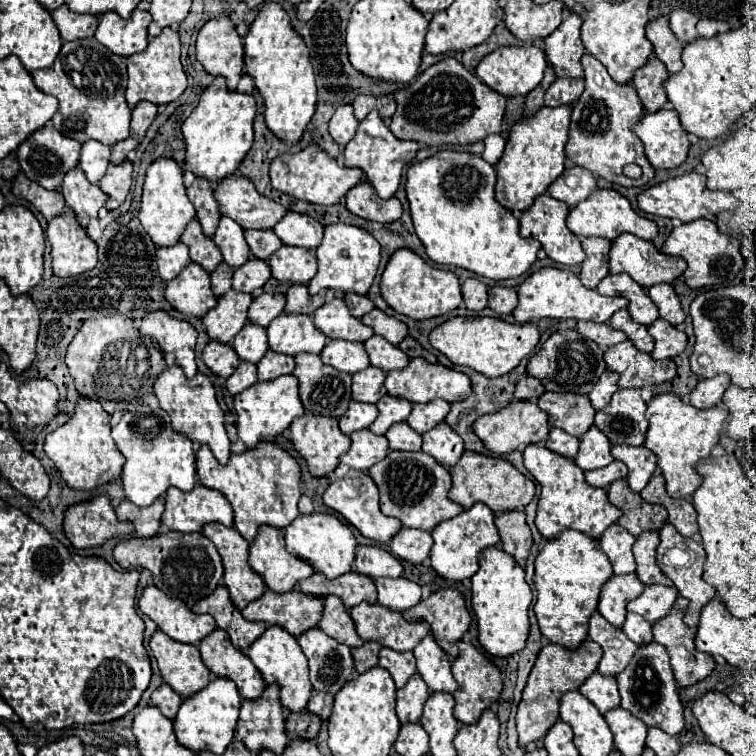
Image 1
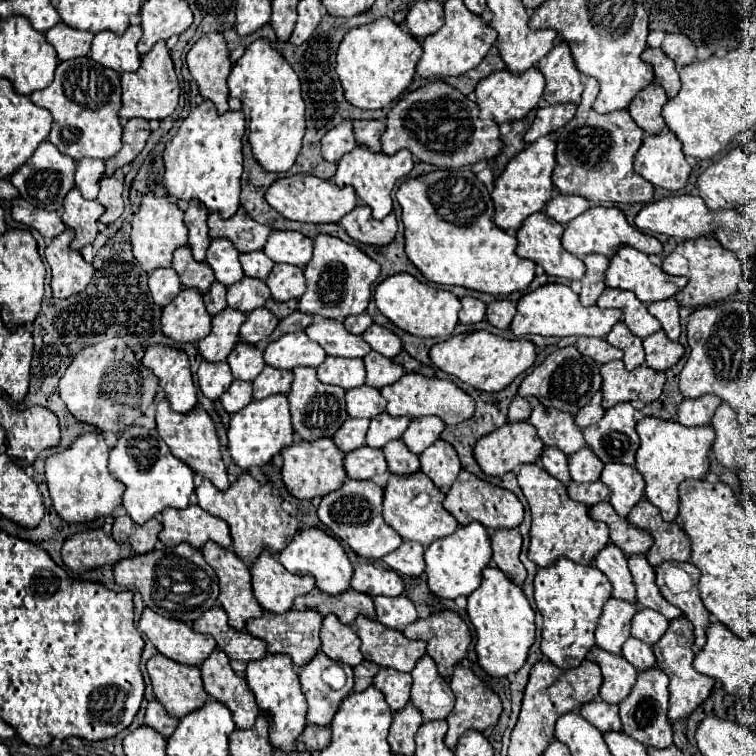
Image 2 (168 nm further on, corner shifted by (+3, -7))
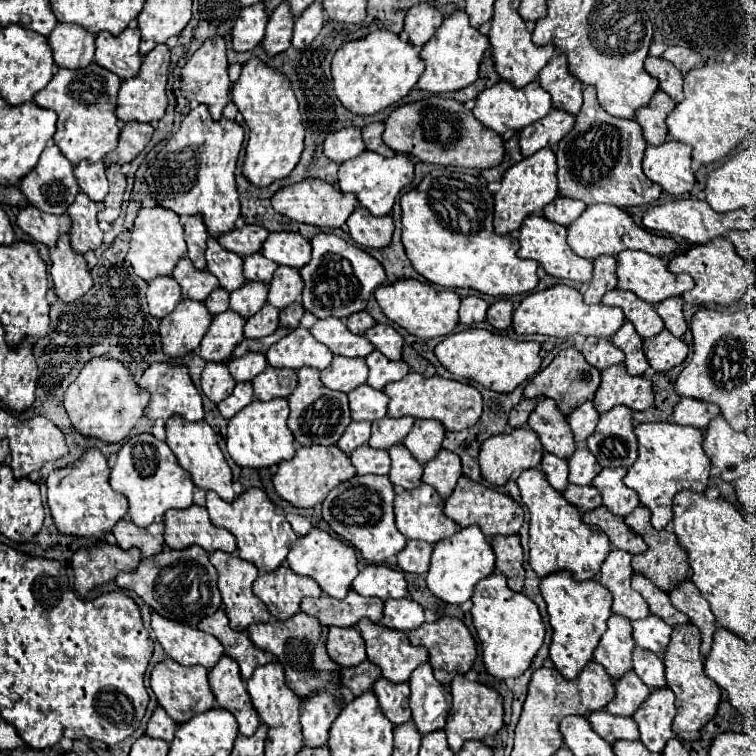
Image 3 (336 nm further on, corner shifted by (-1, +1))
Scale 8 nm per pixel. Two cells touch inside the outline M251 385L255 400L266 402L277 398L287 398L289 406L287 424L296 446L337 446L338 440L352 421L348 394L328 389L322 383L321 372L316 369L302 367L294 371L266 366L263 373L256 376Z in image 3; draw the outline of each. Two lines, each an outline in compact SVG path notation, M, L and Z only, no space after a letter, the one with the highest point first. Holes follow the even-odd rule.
M266 366L263 373L251 382L255 400L266 402L277 398L287 398L296 388L297 371Z
M310 367L297 369L298 381L292 394L287 397L289 406L288 429L292 432L296 446L337 446L344 430L352 418L348 394L328 389L321 380L321 372Z

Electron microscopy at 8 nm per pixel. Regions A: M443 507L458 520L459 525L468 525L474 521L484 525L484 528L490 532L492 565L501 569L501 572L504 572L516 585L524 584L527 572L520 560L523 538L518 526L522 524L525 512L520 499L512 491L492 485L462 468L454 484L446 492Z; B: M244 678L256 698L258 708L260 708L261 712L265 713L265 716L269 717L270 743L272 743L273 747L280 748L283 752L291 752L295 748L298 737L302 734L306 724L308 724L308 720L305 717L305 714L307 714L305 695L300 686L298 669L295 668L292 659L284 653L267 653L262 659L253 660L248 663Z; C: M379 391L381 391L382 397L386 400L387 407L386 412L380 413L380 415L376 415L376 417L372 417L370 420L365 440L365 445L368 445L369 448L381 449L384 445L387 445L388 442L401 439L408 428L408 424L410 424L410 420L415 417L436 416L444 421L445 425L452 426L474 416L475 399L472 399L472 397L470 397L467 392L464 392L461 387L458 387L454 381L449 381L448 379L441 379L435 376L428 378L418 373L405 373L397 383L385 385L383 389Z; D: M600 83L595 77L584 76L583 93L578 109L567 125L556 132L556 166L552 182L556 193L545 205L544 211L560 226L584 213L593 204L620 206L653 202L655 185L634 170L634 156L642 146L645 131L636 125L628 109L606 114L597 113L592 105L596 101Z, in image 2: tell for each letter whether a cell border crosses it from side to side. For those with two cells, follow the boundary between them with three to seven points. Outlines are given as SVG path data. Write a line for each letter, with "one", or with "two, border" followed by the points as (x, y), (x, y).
A: two, border (517, 528), (498, 528), (490, 533)
B: one
C: two, border (386, 412), (394, 416), (404, 415), (410, 419)
D: two, border (556, 192), (583, 195), (592, 204)

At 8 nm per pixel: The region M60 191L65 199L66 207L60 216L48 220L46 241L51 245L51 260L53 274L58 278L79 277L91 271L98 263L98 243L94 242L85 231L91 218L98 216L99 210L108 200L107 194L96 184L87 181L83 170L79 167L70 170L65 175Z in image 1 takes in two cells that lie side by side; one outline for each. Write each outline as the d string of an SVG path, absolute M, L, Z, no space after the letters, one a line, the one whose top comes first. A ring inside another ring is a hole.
M79 167L67 172L60 191L66 207L75 212L79 225L83 229L87 228L91 218L98 216L97 213L108 200L107 194L104 194L98 185L87 181L87 177Z
M70 208L48 220L45 235L51 245L52 271L58 278L79 277L97 266L98 243L79 225Z

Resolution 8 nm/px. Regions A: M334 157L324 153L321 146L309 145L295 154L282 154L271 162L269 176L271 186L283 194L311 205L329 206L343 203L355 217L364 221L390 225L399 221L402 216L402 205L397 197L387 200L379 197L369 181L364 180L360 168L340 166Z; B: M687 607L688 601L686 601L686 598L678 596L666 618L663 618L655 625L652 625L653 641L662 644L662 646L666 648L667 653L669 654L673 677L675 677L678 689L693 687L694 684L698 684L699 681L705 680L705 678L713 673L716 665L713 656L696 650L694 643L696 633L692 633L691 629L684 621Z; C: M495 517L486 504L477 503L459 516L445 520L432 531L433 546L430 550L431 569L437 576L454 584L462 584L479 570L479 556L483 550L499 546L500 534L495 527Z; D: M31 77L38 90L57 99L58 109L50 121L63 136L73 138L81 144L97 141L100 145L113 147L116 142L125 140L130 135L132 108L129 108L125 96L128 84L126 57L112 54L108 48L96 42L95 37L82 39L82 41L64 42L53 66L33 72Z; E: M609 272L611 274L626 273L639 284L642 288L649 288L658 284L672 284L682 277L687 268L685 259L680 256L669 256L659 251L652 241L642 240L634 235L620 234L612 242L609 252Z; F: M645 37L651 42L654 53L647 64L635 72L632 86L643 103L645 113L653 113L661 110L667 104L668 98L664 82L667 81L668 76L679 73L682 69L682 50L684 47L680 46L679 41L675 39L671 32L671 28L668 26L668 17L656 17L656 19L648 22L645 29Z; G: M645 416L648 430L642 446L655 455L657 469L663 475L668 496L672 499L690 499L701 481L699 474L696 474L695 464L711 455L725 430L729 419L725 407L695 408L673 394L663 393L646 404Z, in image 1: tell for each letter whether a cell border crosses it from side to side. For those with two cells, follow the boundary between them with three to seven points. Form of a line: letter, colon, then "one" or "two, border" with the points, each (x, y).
A: two, border (363, 180), (343, 198), (343, 203)
B: one
C: one
D: one
E: one
F: two, border (654, 52), (654, 55), (670, 74)
G: one

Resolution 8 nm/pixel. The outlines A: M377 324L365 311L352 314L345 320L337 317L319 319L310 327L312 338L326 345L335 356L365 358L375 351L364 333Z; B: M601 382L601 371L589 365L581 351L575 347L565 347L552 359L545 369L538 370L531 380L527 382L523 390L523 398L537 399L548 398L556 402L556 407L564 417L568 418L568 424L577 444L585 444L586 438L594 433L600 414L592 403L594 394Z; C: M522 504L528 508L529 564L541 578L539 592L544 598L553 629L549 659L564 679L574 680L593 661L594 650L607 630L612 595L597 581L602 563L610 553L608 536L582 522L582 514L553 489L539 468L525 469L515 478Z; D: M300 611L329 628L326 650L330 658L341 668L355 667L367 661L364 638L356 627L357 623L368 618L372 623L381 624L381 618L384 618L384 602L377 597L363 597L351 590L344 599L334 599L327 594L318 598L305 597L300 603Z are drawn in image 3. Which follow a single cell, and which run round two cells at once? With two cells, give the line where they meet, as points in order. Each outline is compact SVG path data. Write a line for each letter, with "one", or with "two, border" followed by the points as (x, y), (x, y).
A: two, border (345, 320), (344, 324), (350, 331), (363, 335)
B: two, border (591, 400), (582, 402), (568, 417)
C: two, border (541, 578), (552, 572), (566, 570), (575, 580), (595, 579)
D: two, border (328, 627), (332, 625), (355, 627)

